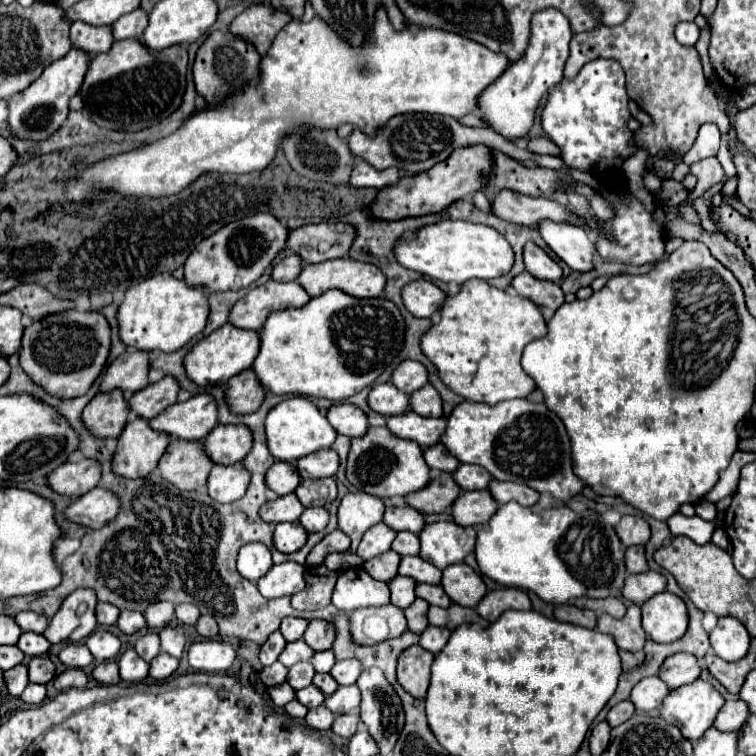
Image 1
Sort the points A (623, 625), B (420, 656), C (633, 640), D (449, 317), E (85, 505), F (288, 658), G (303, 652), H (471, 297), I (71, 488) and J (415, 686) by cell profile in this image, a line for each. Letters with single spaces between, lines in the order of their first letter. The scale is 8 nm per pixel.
A C
B J
D H
E
F G
I

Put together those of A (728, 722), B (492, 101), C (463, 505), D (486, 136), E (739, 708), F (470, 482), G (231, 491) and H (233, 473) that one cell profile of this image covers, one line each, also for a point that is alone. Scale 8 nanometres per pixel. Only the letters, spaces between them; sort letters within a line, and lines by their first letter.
A E
B
C
D
F
G H

